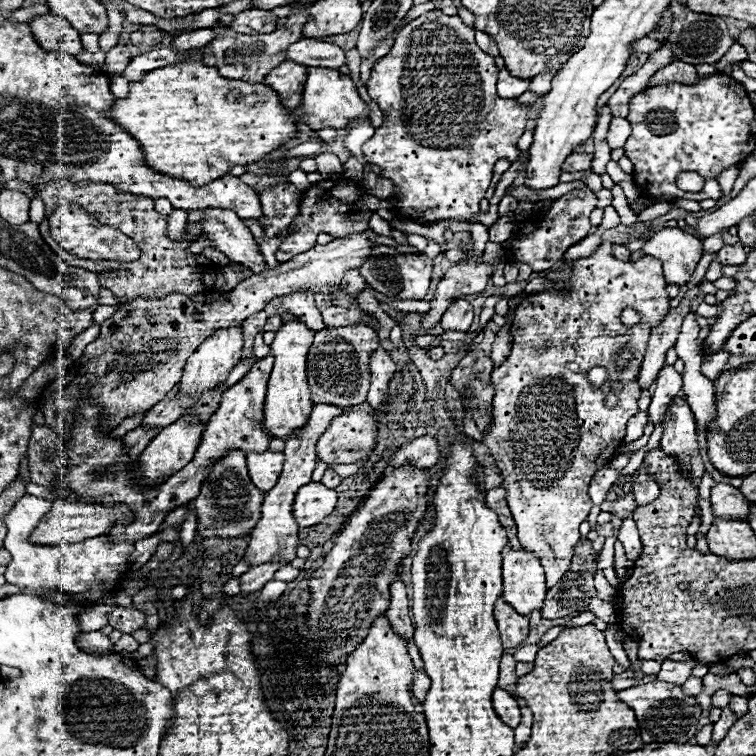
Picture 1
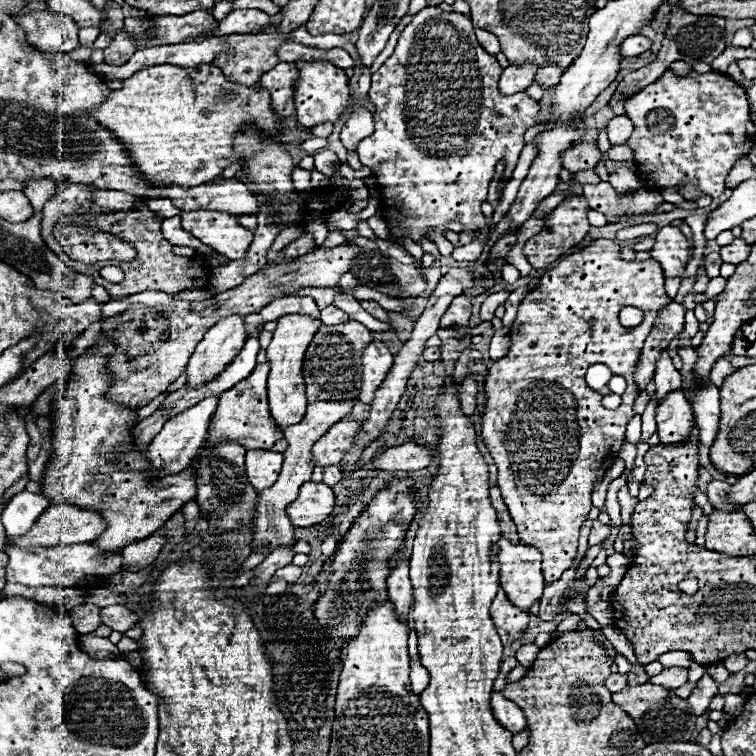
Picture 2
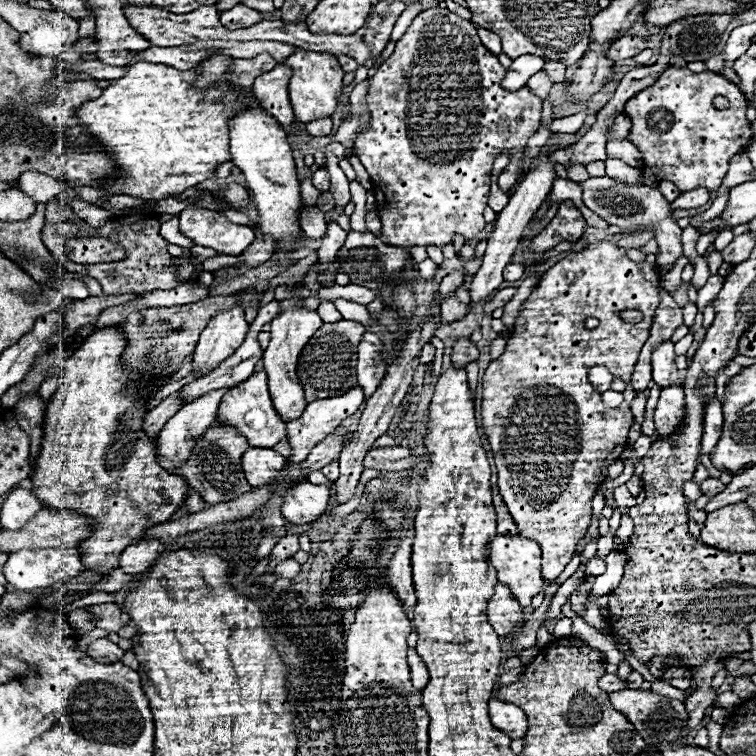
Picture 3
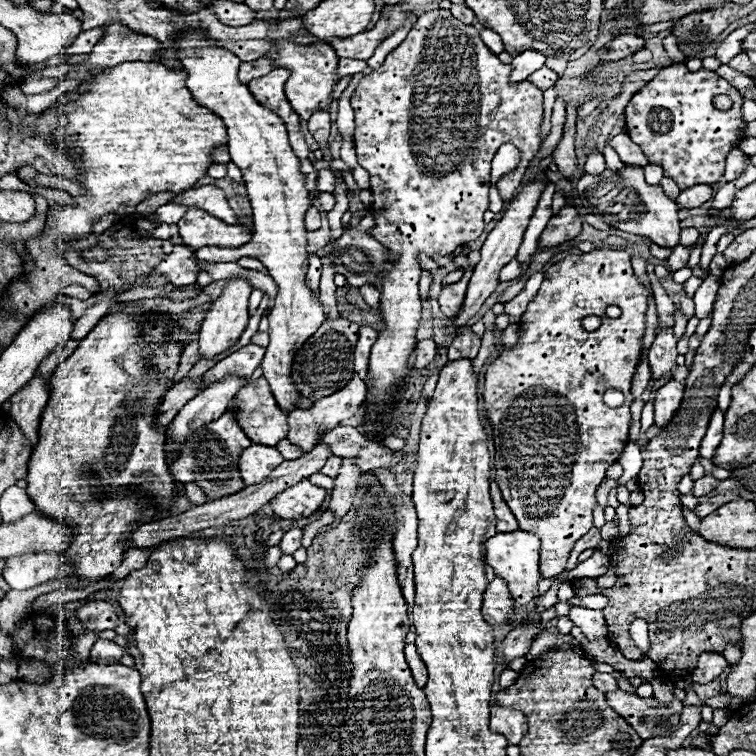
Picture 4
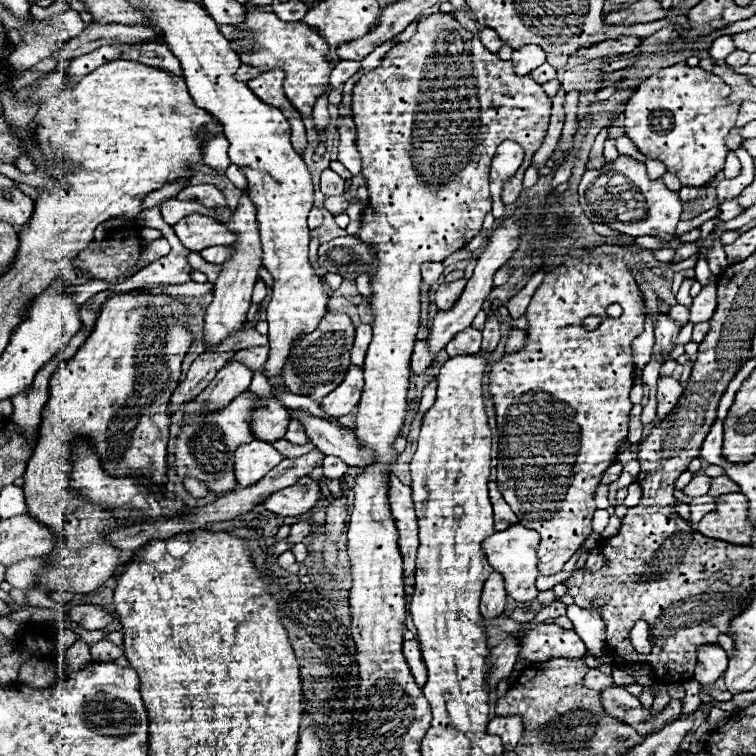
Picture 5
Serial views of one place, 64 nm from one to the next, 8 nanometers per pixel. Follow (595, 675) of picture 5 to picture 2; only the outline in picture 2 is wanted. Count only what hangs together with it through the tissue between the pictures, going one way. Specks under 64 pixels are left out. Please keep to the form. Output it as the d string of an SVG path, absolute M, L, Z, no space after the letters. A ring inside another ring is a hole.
M610 674L604 682L604 686L614 694L618 690L624 690L628 686L628 674Z

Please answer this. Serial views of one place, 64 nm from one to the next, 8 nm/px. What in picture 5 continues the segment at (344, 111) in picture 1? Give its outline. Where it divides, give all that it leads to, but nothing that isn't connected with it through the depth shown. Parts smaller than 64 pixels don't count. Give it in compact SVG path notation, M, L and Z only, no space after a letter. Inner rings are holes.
M246 6L246 18L236 28L246 32L246 36L240 38L242 46L254 44L254 50L244 50L240 54L240 60L244 64L260 68L262 72L282 68L286 72L284 78L286 98L290 98L290 102L302 116L310 116L316 98L322 96L324 90L328 88L330 82L328 76L332 72L330 62L326 62L328 46L322 40L322 36L318 36L304 22L284 22L274 12L264 12L258 6Z

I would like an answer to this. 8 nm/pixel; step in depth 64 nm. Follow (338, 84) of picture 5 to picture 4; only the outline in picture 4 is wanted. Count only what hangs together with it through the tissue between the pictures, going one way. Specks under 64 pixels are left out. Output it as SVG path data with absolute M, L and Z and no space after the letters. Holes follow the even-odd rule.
M342 58L340 60L340 70L346 70L348 72L348 76L352 76L352 74L356 74L356 72L360 72L360 70L364 70L366 68L366 62L358 62L358 60L350 60L350 58Z

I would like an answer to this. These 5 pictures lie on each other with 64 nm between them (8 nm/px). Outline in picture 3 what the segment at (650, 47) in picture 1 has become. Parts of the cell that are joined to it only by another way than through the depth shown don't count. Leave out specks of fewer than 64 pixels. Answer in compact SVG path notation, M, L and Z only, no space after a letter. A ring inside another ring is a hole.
M622 36L622 38L616 38L608 52L606 52L606 58L610 58L612 62L616 60L624 60L624 58L632 58L636 56L638 52L642 52L646 48L644 40L638 38L638 36Z

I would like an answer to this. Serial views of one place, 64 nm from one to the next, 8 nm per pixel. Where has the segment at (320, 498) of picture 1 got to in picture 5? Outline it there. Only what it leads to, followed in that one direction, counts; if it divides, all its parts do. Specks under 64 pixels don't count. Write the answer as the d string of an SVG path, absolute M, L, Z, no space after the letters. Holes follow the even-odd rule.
M304 476L294 486L282 488L266 496L262 504L266 510L280 514L280 516L300 516L300 514L306 514L310 508L314 508L318 498L320 498L318 482Z

